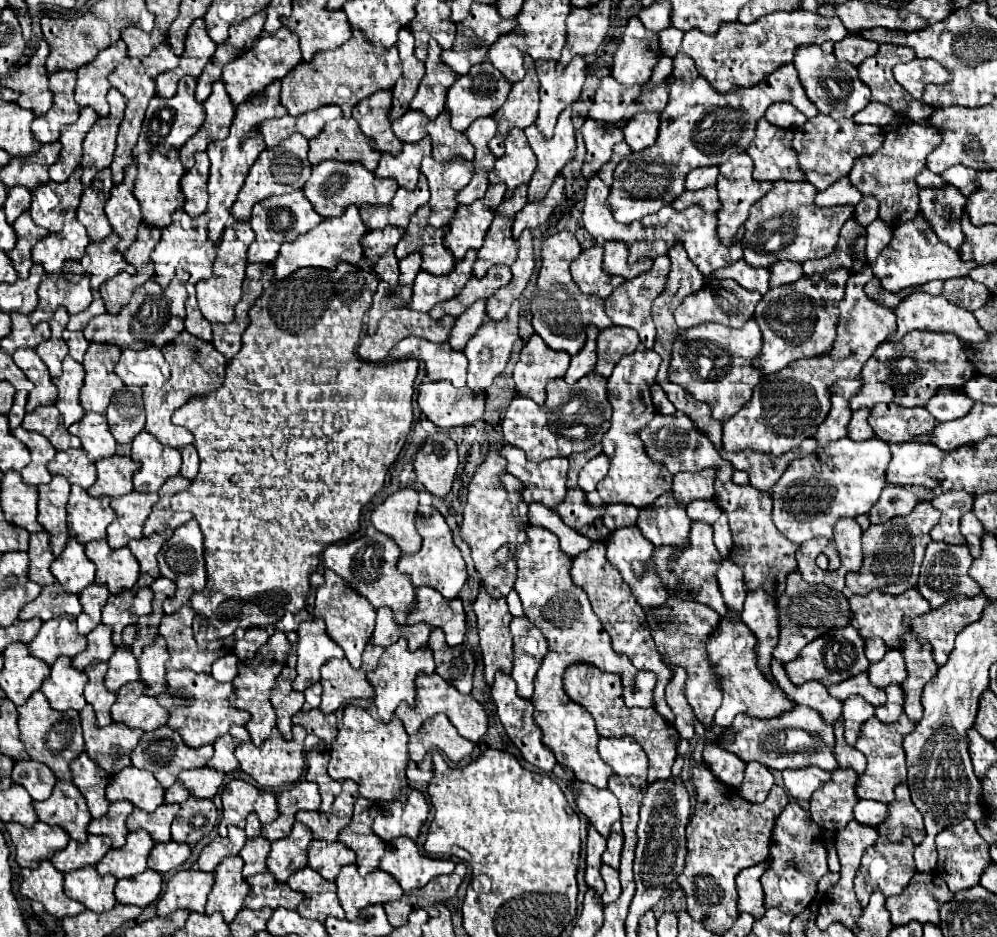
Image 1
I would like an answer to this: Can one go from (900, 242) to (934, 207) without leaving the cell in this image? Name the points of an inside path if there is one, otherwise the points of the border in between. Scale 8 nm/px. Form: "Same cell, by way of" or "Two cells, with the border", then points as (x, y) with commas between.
Two cells, with the border (919, 214), (922, 215), (922, 218), (926, 219), (927, 225), (930, 226), (930, 230), (934, 231), (939, 241), (951, 247)

